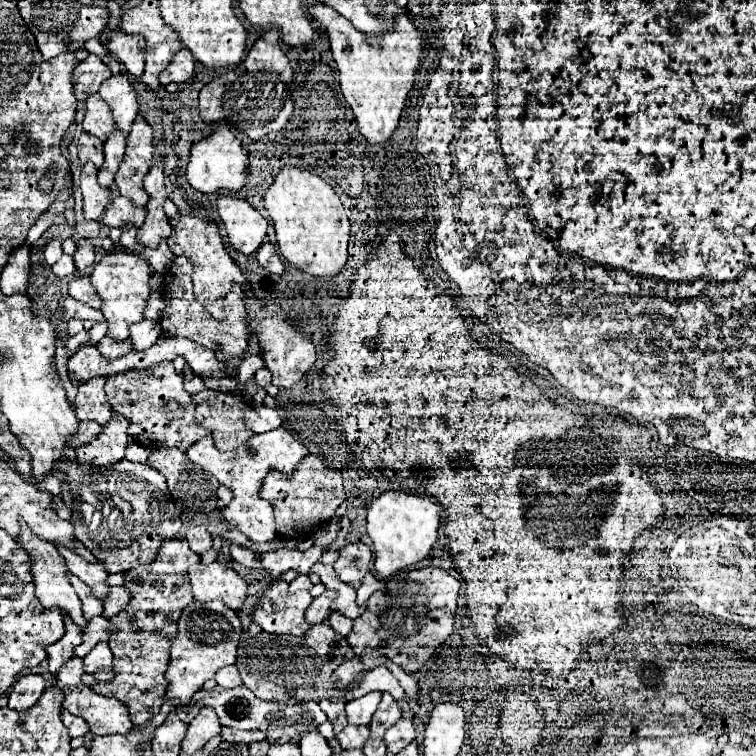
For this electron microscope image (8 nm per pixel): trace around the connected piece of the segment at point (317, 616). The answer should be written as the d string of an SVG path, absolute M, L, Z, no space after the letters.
M324 590L324 594L320 594L318 598L314 598L314 602L310 604L310 608L306 610L306 620L308 624L316 624L316 622L324 622L332 610L330 604L336 600L338 592L336 590Z

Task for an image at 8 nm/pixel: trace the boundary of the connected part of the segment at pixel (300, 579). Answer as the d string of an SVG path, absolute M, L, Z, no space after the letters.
M298 574L292 582L290 582L290 592L298 592L298 590L310 590L314 584L310 582L310 578L308 578L308 574Z

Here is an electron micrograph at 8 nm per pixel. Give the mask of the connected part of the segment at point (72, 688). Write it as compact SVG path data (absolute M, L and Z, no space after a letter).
M72 656L64 664L64 668L60 668L60 672L56 676L56 684L66 688L66 696L64 696L62 706L68 712L72 712L74 716L82 716L90 724L90 732L96 734L96 736L102 736L102 734L126 734L132 728L132 722L130 722L130 716L128 716L128 710L124 708L124 702L92 692L92 688L82 682L82 674L84 674L84 662L80 658L76 658L76 656Z

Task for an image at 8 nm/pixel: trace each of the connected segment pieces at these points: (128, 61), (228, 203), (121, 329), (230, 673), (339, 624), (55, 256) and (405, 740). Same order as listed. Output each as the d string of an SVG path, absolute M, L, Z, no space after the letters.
M118 28L116 30L106 30L100 34L102 46L116 58L120 60L126 70L134 76L142 76L144 72L144 36L140 34L124 34Z
M222 194L218 198L218 214L226 226L230 244L242 254L254 254L266 238L268 222L248 202Z
M116 250L116 252L108 252L102 256L102 260L94 266L90 278L92 278L92 284L98 290L100 298L104 300L102 312L104 312L106 322L108 322L108 336L118 340L118 342L126 340L130 336L130 326L144 320L146 300L152 292L150 264L136 254Z
M226 666L226 668L220 668L216 672L216 682L222 686L222 688L234 688L234 686L240 686L242 680L240 680L240 672L236 666Z
M332 614L330 618L328 618L328 624L332 626L332 630L336 632L336 634L340 634L340 636L344 636L344 638L348 638L350 636L350 632L352 632L352 620L350 618L346 618L346 616L340 616L340 614Z
M54 238L44 248L44 260L46 260L46 264L56 264L60 260L60 256L62 256L62 240Z
M398 720L396 726L392 726L388 732L386 732L386 746L388 746L388 752L392 754L398 754L404 746L408 746L412 740L416 738L416 728L410 720Z

